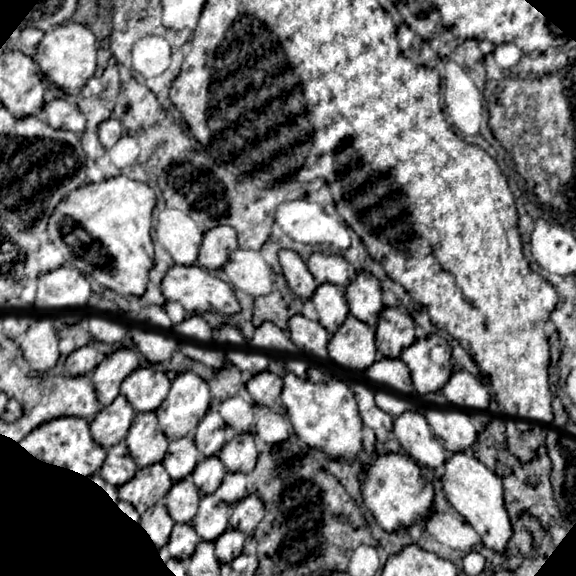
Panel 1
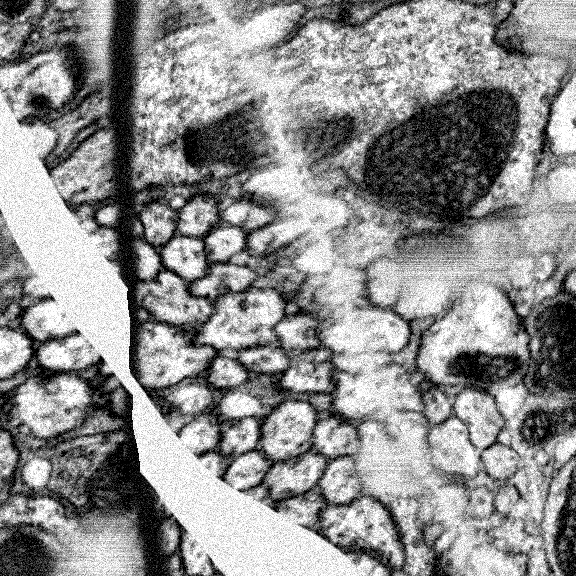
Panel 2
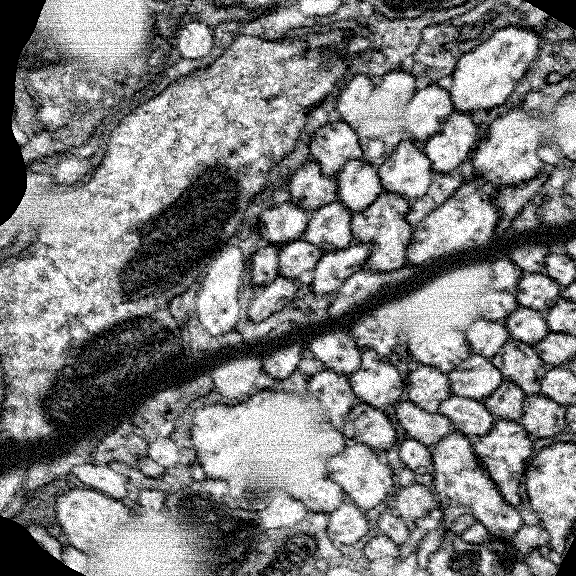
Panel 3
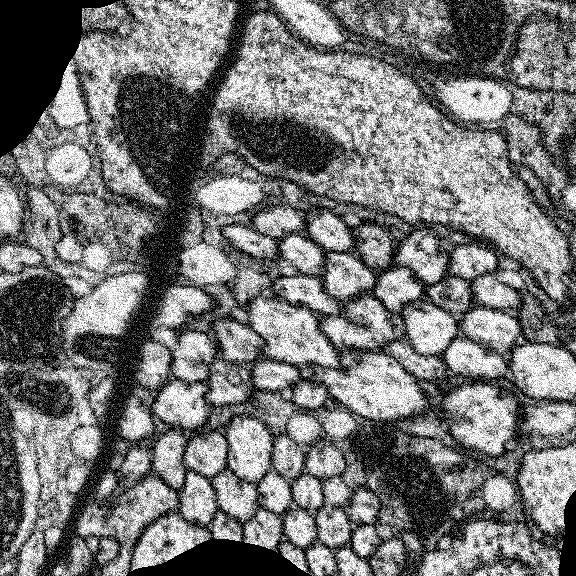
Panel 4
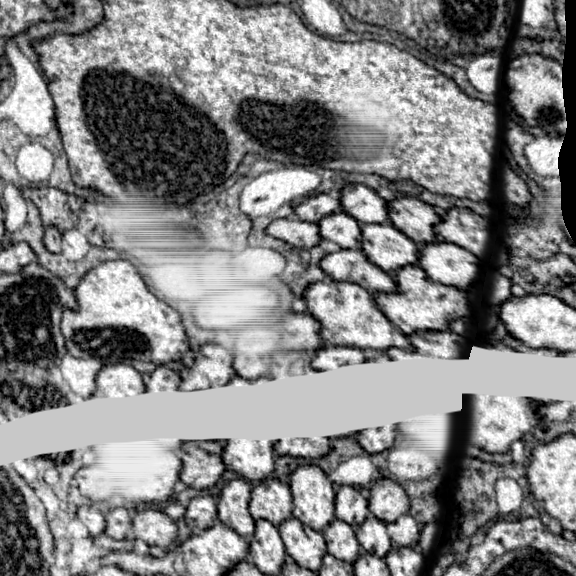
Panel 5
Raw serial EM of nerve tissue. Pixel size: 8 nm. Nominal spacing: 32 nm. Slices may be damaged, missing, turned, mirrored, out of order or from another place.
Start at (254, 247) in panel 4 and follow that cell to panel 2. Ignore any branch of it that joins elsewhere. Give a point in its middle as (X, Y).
(278, 234)

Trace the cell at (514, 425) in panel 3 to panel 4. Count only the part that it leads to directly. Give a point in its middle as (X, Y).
(172, 543)

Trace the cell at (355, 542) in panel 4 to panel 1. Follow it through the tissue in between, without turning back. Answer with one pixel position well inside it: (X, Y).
(228, 547)

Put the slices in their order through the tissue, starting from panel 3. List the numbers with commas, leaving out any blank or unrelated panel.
3, 5, 2, 1, 4

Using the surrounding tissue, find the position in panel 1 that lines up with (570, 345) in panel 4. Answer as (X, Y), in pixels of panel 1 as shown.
(503, 478)

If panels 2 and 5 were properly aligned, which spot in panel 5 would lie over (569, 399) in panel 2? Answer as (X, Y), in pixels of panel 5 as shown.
(18, 372)

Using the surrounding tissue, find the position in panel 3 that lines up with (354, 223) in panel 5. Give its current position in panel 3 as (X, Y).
(295, 246)

